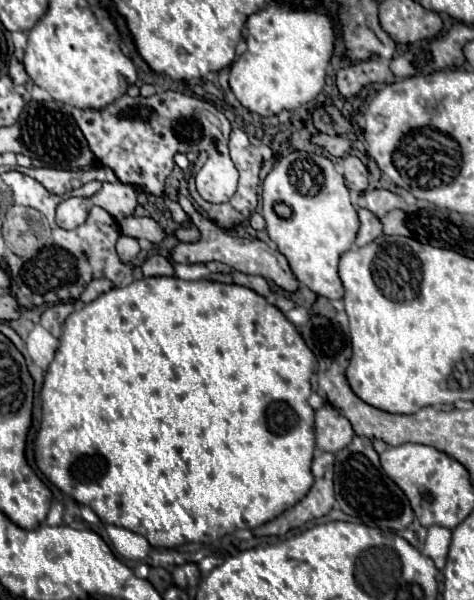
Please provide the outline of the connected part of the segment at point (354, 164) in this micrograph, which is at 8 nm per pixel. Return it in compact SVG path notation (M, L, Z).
M345 156L343 160L343 168L345 168L345 180L347 180L347 186L349 190L355 190L355 192L363 192L369 184L369 170L367 166L357 158L357 156Z

